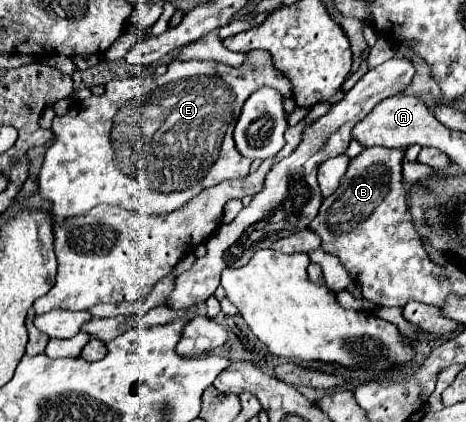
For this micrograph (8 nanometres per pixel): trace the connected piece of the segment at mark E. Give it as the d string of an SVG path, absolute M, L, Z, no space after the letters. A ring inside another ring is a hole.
M255 49L245 53L245 57L247 59L245 65L241 65L241 69L233 69L229 65L215 63L215 61L197 61L197 59L173 61L169 63L165 75L110 81L105 85L105 92L102 95L91 95L89 99L71 107L65 115L55 115L51 125L55 143L47 149L39 171L39 191L51 213L59 219L67 219L79 213L87 213L99 203L121 205L123 209L129 211L145 209L151 215L171 213L207 187L213 187L227 179L245 177L249 173L251 159L239 155L233 141L233 129L243 109L243 101L249 97L249 93L253 93L261 85L275 87L279 93L283 93L283 97L293 97L289 79L279 69L275 69L273 59L269 57L267 51ZM151 93L153 93L153 103L157 105L155 107L157 113L153 113L153 105L145 105L143 101Z

